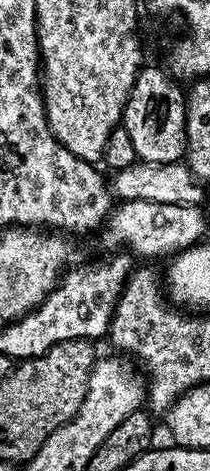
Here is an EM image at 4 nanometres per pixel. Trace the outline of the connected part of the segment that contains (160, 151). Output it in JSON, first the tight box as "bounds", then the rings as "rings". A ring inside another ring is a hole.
{"bounds":[123,65,186,164],"rings":[[[142,65],[125,105],[123,125],[131,136],[131,144],[135,144],[135,152],[140,161],[154,162],[155,164],[171,164],[172,162],[182,161],[185,158],[186,91],[184,89],[180,90],[177,87],[180,85],[162,67],[161,70],[157,66]]]}

